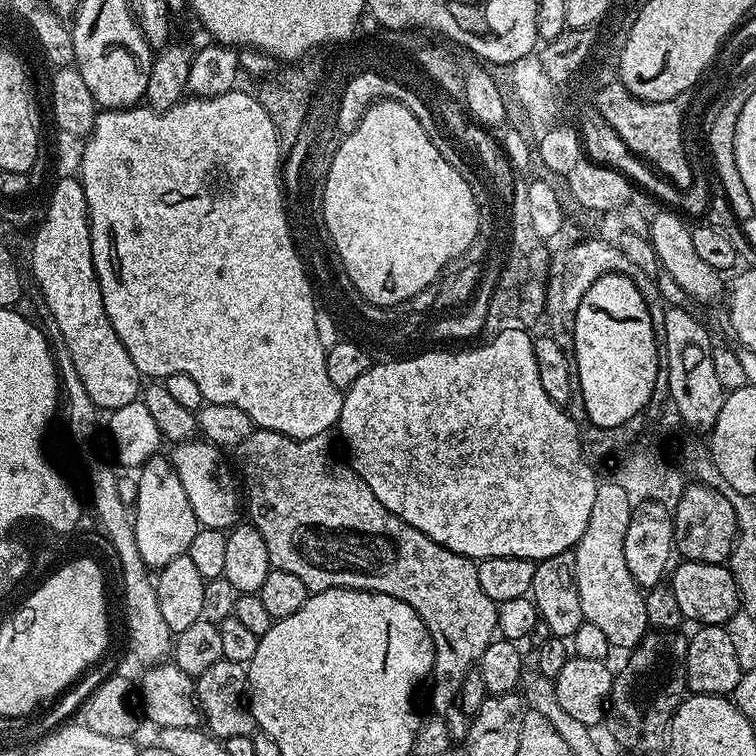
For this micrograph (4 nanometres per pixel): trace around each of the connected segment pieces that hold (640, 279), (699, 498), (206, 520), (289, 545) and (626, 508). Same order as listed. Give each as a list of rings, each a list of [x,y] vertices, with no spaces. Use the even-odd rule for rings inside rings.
[[[592,237],[584,239],[584,242],[560,246],[553,245],[551,247],[551,256],[549,261],[548,273],[545,285],[546,302],[544,304],[544,320],[548,322],[547,333],[550,335],[561,353],[565,357],[566,367],[569,371],[569,395],[568,403],[564,409],[568,417],[577,424],[577,427],[584,428],[589,425],[589,418],[586,414],[585,399],[582,395],[581,378],[578,373],[578,360],[576,348],[576,332],[577,332],[577,310],[582,302],[582,298],[586,294],[586,290],[590,288],[598,280],[610,272],[620,272],[629,275],[639,288],[639,292],[643,294],[644,301],[647,302],[648,313],[651,316],[651,329],[654,330],[654,338],[656,343],[656,357],[659,358],[658,366],[662,372],[667,371],[669,359],[667,357],[666,344],[663,338],[666,336],[665,314],[667,312],[667,303],[664,304],[654,279],[643,268],[635,268],[633,263],[626,258],[626,254],[622,254],[617,243],[609,239],[600,241],[600,250],[598,244]]]
[[[691,483],[674,507],[673,528],[674,546],[683,559],[698,561],[701,564],[725,563],[732,552],[736,540],[737,516],[724,494],[708,485]]]
[[[203,439],[190,440],[186,444],[177,444],[171,449],[171,471],[186,490],[186,498],[190,498],[190,506],[196,515],[196,521],[202,528],[231,529],[237,523],[236,511],[241,511],[242,500],[236,497],[238,480],[232,477],[228,464],[224,461],[225,453],[215,444],[209,444]]]
[[[256,428],[252,431],[250,438],[246,438],[246,442],[242,442],[238,449],[240,464],[244,467],[242,484],[243,487],[244,484],[248,487],[246,512],[248,508],[249,517],[247,516],[247,519],[252,527],[258,530],[258,534],[262,534],[262,542],[266,542],[266,554],[270,558],[272,567],[278,570],[290,570],[290,574],[295,574],[298,578],[302,578],[302,582],[306,582],[309,593],[325,592],[331,588],[358,588],[361,592],[377,592],[378,594],[386,594],[387,596],[404,600],[415,610],[418,618],[422,618],[422,622],[430,634],[432,645],[436,651],[436,662],[432,666],[432,675],[430,677],[430,685],[432,684],[431,711],[443,718],[453,737],[463,738],[468,735],[470,720],[465,712],[460,709],[460,687],[468,673],[477,667],[479,658],[486,650],[486,646],[490,646],[490,642],[497,635],[496,610],[498,605],[490,598],[486,598],[486,590],[482,590],[482,586],[478,586],[477,561],[470,559],[468,556],[458,554],[438,542],[434,542],[426,534],[422,534],[414,526],[410,526],[402,518],[398,518],[393,512],[386,510],[386,506],[382,506],[382,502],[378,502],[378,498],[374,498],[374,490],[370,490],[370,486],[366,486],[363,478],[343,459],[340,461],[336,457],[336,452],[332,449],[332,438],[331,435],[325,434],[314,438],[306,438],[305,440],[292,440],[288,436],[271,432],[265,428]]]
[[[597,483],[590,522],[574,549],[576,585],[584,619],[594,623],[606,634],[613,649],[620,648],[624,652],[634,649],[650,628],[646,616],[645,593],[634,582],[630,570],[626,570],[624,543],[626,526],[630,526],[633,507],[631,498],[619,484]]]

